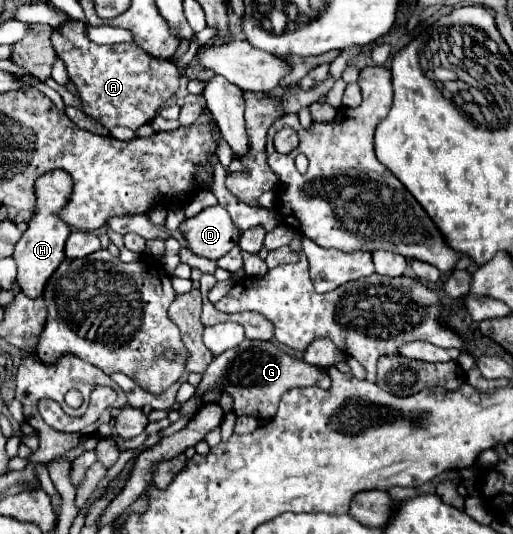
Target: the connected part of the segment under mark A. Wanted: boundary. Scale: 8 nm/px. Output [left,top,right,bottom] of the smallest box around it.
[51,20,179,130]

